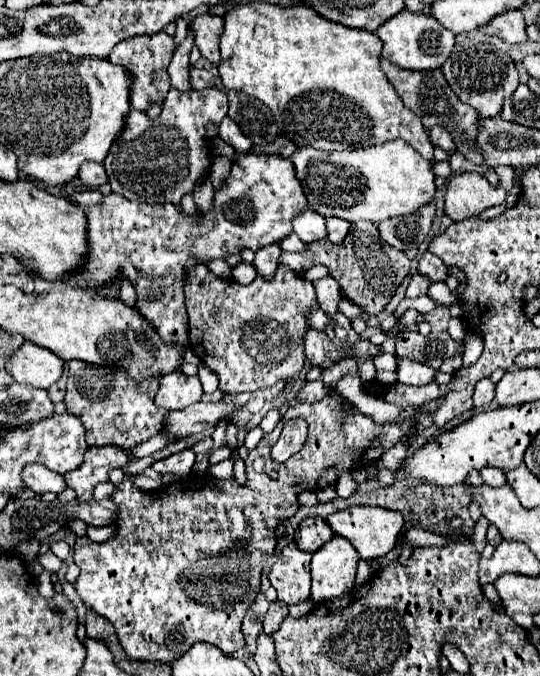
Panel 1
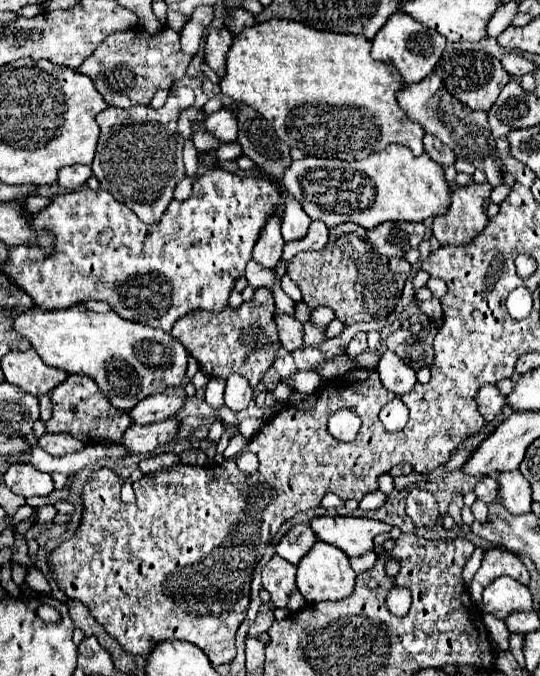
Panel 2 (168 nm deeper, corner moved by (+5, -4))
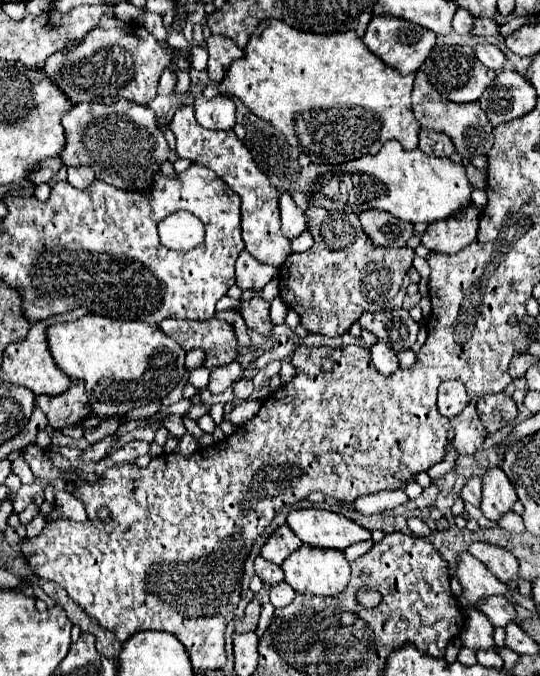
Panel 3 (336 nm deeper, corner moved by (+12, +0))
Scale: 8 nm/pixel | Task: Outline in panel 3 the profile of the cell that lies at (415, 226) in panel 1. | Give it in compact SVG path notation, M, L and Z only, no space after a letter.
M368 211L360 215L360 223L368 239L378 247L404 247L414 233L412 223L384 211Z

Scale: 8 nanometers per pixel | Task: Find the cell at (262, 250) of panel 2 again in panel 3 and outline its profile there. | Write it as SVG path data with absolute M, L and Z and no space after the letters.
M182 105L174 111L170 121L170 129L176 135L176 155L190 159L192 163L200 163L210 167L232 191L242 197L242 239L246 243L246 251L258 259L260 263L280 267L290 251L290 241L280 231L280 215L278 215L278 191L268 183L268 177L256 167L250 157L250 151L244 143L234 135L232 129L228 131L210 131L204 129L196 117L192 105Z

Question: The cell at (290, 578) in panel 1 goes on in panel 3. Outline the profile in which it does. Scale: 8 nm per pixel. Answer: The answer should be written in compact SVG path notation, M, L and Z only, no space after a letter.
M256 557L254 567L256 567L256 575L262 579L264 585L270 585L272 587L272 585L278 585L280 581L284 581L282 569L276 563L266 561L264 557Z

